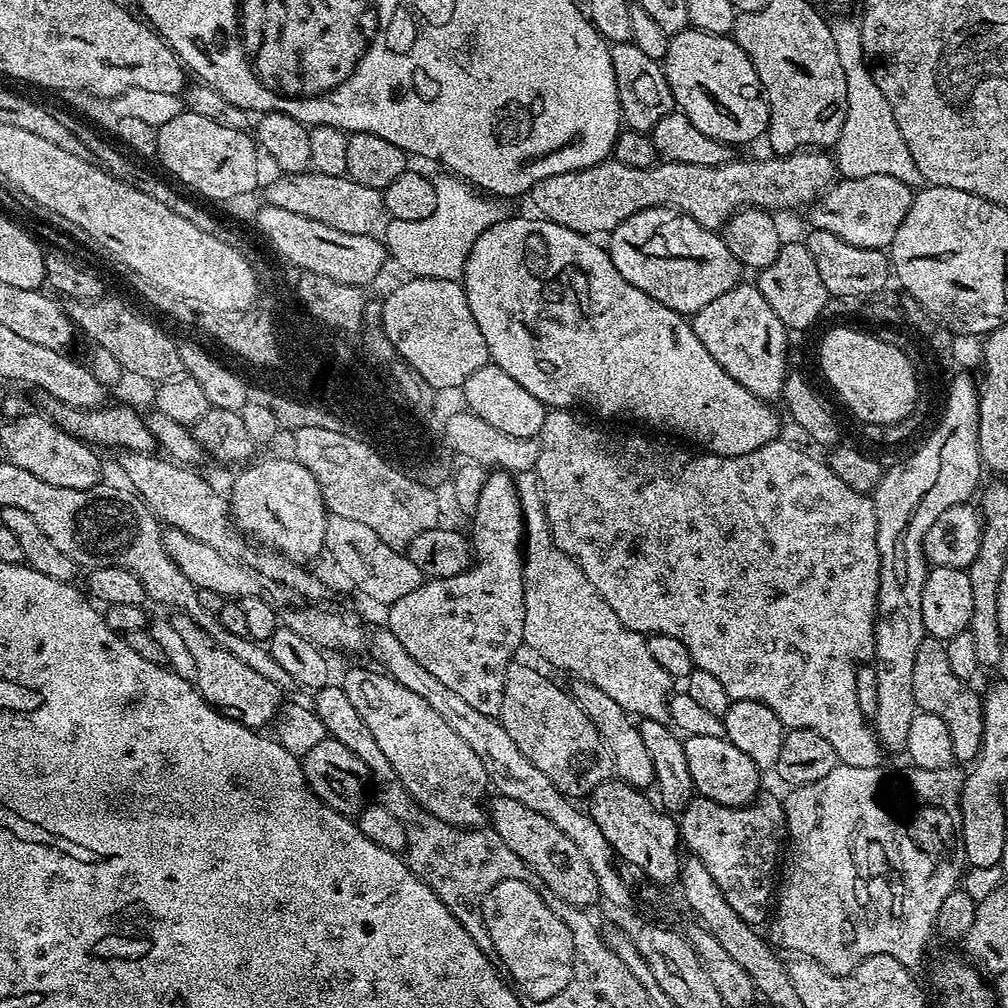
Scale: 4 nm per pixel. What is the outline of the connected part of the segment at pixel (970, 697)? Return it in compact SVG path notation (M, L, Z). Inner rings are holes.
M925 635L918 655L914 658L914 702L917 709L930 714L938 714L950 730L952 755L957 761L972 762L980 755L983 742L983 708L981 697L972 689L967 680L958 678L946 659L946 643Z

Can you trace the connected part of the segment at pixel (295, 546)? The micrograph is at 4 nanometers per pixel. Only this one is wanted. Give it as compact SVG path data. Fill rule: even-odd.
M257 459L241 467L237 471L241 472L232 480L230 511L237 529L245 537L253 536L271 551L304 566L309 563L307 560L324 552L326 522L330 513L314 474L310 474L310 470L296 459L287 459Z

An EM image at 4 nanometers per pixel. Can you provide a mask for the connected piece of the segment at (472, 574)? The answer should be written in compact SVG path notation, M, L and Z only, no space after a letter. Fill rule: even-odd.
M503 470L489 471L484 477L484 485L478 494L478 502L471 516L470 548L474 553L472 567L467 568L462 574L450 578L442 578L441 580L425 579L424 584L418 586L418 590L398 598L398 602L387 605L388 620L386 620L386 627L394 634L394 638L398 638L398 642L402 642L406 654L410 654L410 658L414 658L414 662L418 662L425 670L430 670L430 674L434 674L434 678L438 678L438 682L445 684L446 690L454 690L454 694L458 694L467 704L474 706L474 710L478 710L487 716L499 717L502 710L502 690L506 682L506 670L508 665L513 663L515 656L512 655L524 644L524 546L526 537L524 534L524 515L520 509L520 499L516 493L515 479Z

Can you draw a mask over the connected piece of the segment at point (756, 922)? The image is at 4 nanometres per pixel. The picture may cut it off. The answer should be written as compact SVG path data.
M697 795L689 799L678 816L683 847L710 870L710 878L718 882L718 890L722 890L726 902L730 902L736 913L753 926L760 926L764 919L764 923L769 919L774 889L778 884L778 865L788 834L783 799L779 795L764 795L757 795L743 808L722 806Z

